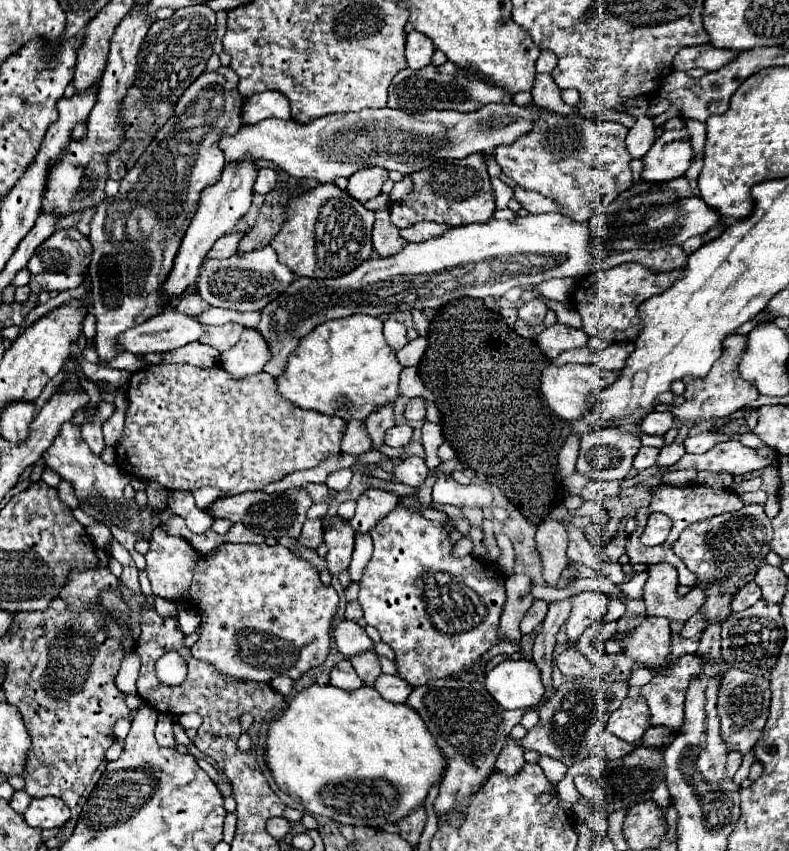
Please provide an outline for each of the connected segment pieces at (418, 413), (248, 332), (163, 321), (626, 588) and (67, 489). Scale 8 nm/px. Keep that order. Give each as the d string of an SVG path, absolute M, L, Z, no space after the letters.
M412 398L404 410L404 418L408 422L414 422L414 420L424 420L424 414L426 414L426 406L420 398Z
M244 328L238 346L222 352L220 366L232 374L232 378L242 378L258 374L270 362L270 346L256 328Z
M166 308L166 314L158 314L144 322L142 326L134 326L126 330L118 338L120 346L134 354L148 354L148 352L168 352L190 342L196 342L206 328L194 316L178 314L176 310Z
M647 572L637 573L630 582L622 584L622 592L634 596L634 598L643 598L643 588L648 579Z
M62 480L62 482L60 482L58 492L60 492L60 500L62 500L70 510L74 510L74 508L78 508L78 506L80 506L80 502L78 502L78 498L76 498L76 494L74 494L72 484L68 484L66 480Z

